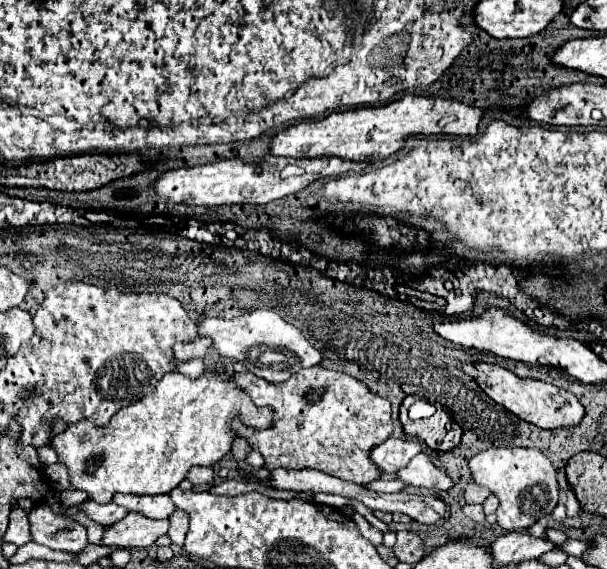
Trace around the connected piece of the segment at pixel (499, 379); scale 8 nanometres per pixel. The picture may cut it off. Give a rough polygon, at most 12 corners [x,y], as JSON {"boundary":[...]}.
{"boundary":[[476,362],[480,388],[538,428],[578,426],[584,406],[552,384]]}

